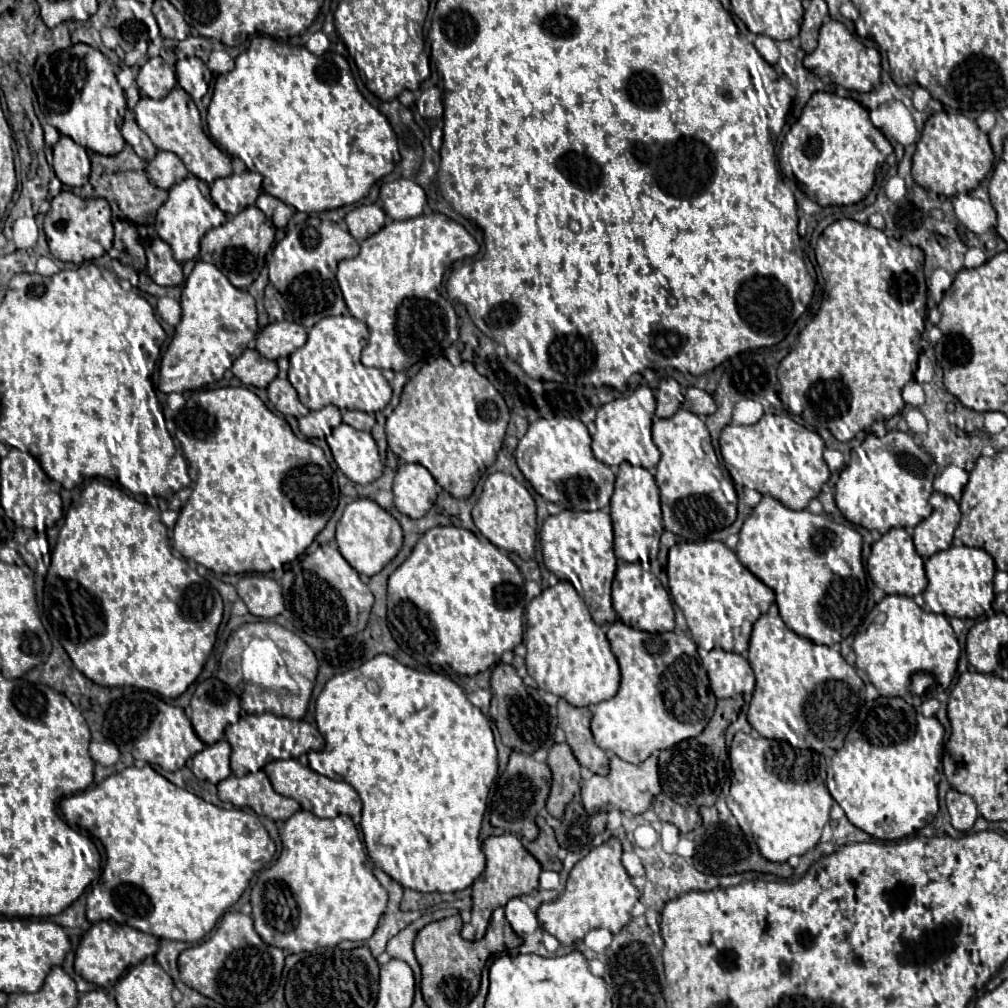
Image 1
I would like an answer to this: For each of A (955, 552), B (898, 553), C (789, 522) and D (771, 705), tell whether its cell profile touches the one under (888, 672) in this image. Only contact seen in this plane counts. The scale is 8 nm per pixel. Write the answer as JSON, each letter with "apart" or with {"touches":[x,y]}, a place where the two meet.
{"A":{"touches":[936,613]},"B":{"touches":[900,594]},"C":{"touches":[860,623]},"D":{"touches":[860,673]}}

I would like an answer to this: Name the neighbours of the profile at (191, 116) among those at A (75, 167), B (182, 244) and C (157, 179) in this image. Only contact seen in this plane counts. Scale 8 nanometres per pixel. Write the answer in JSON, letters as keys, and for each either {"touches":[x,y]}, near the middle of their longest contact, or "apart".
{"A":"apart","B":{"touches":[199,178]},"C":{"touches":[177,157]}}

